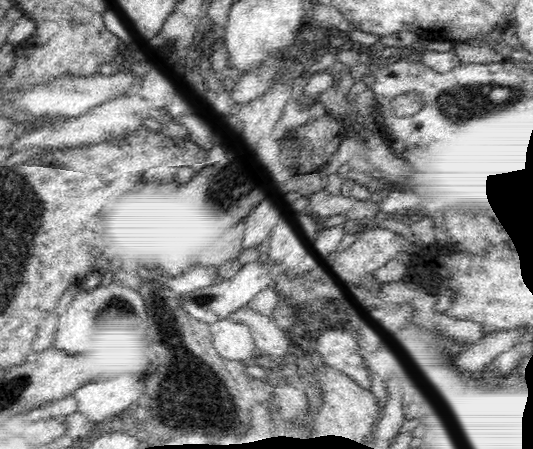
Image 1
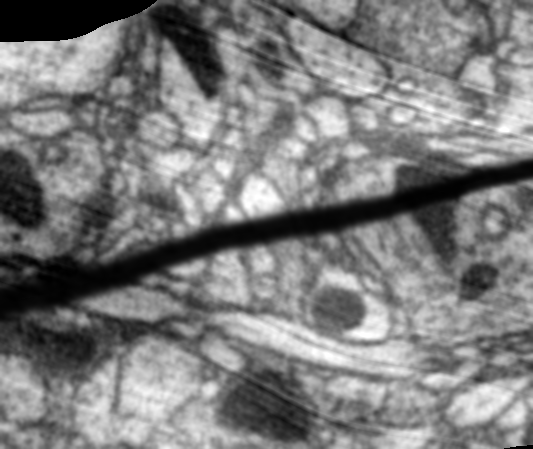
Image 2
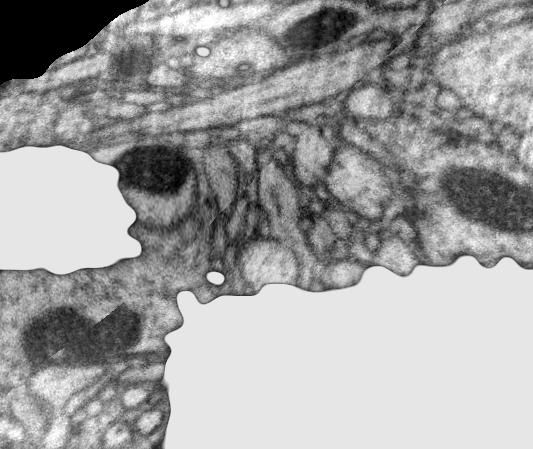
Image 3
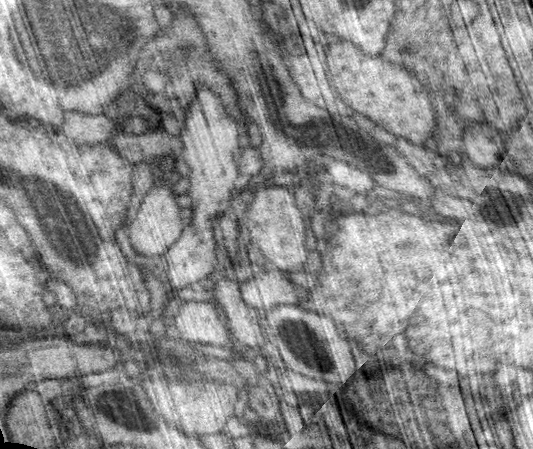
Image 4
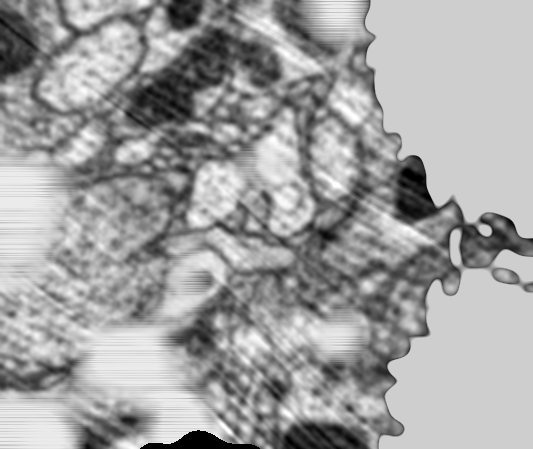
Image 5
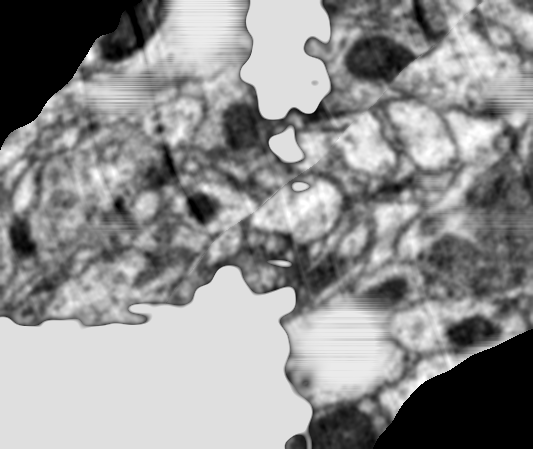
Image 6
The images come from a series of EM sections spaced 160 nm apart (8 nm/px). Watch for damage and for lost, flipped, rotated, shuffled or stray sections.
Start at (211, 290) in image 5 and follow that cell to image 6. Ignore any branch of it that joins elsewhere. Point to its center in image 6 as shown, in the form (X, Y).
(215, 209)

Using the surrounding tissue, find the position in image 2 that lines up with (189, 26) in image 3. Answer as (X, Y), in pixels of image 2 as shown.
(192, 407)

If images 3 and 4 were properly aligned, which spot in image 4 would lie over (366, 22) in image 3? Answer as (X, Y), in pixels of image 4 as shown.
(65, 394)

